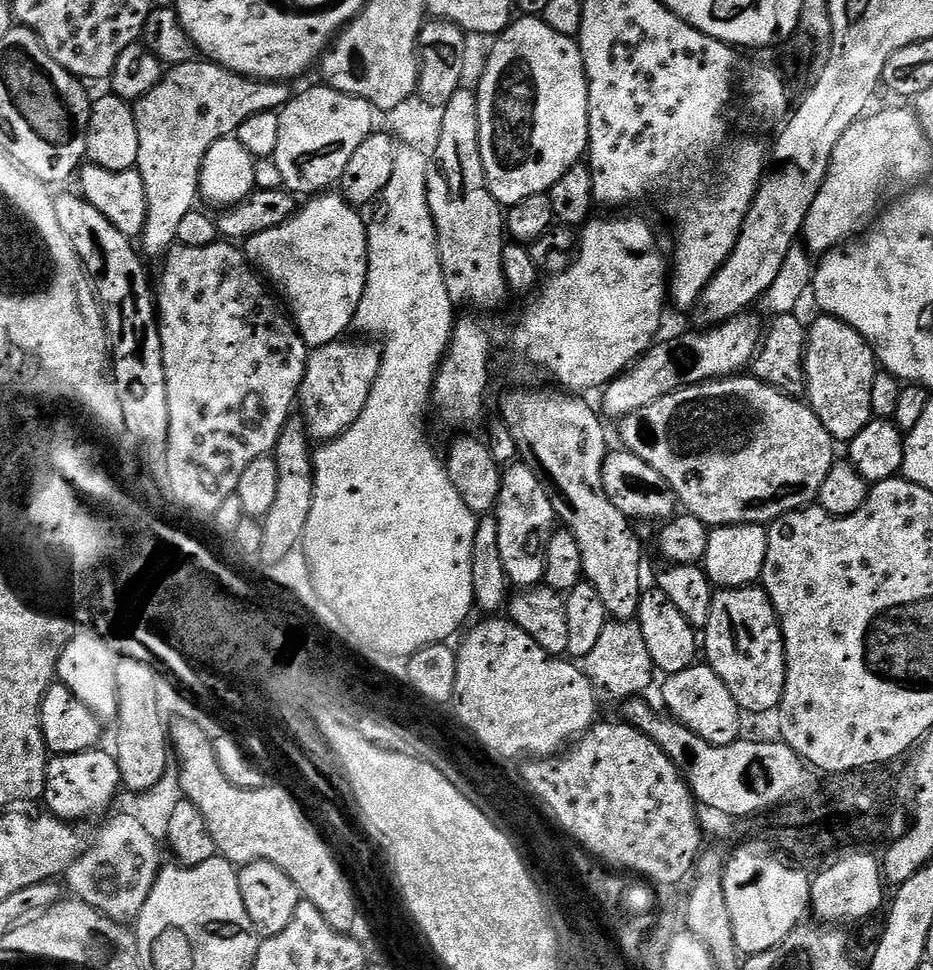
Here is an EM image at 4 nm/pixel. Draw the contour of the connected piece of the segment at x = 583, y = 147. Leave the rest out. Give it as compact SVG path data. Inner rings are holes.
M521 15L513 19L505 32L495 37L492 53L484 64L484 73L480 76L480 88L475 89L478 102L478 126L480 127L480 149L482 150L482 166L486 174L488 189L494 199L502 206L511 206L526 198L534 198L534 194L547 194L573 166L585 159L588 151L588 79L584 69L584 59L580 53L579 43L571 36L558 34L558 30L550 30L542 18Z

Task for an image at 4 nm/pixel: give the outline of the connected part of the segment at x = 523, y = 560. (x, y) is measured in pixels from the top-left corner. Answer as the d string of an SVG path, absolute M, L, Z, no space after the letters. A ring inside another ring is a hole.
M515 462L503 469L502 486L498 490L498 502L494 515L498 522L498 547L502 553L502 566L506 566L509 581L520 590L531 590L537 587L544 579L544 567L546 566L544 555L548 549L548 539L552 537L557 527L558 517L554 506L550 506L550 498L542 482L536 477L534 470L530 470L528 464Z

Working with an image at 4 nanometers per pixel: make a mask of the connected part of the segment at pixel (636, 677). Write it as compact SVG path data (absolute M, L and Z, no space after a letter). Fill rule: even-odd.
M610 620L603 628L597 645L583 657L582 670L595 691L597 701L623 703L644 694L654 680L656 667L642 636L641 626L635 620Z

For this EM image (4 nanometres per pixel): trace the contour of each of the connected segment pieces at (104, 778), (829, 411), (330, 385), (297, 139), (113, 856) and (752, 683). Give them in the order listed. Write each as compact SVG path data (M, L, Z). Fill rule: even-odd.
M97 746L78 754L53 755L49 759L42 804L51 815L59 820L81 822L102 815L115 802L116 791L122 788L118 762L111 751L102 749Z
M817 315L813 324L807 325L808 345L804 351L804 387L806 403L826 426L832 439L849 442L874 419L870 406L870 390L878 371L874 350L846 322L833 316Z
M341 338L330 342L326 346L315 349L308 357L308 365L304 371L304 381L300 383L300 395L298 397L298 412L302 417L304 431L316 442L327 442L338 438L351 426L362 414L362 410L368 401L370 390L376 381L376 375L380 373L381 349L372 344L359 344L356 340Z
M327 86L319 87L308 88L301 96L300 93L293 95L292 99L279 109L278 150L274 159L282 174L284 188L300 198L311 198L335 189L350 162L350 157L374 131L374 125L372 125L374 109L367 100L350 94L342 94Z
M125 811L112 817L101 828L96 840L68 867L64 880L75 899L86 902L114 921L133 923L141 913L162 867L162 862L156 859L161 843Z
M763 587L722 588L713 595L710 622L702 630L702 652L703 655L704 652L708 655L708 667L714 669L718 678L722 678L722 682L726 682L740 709L745 712L757 712L779 708L788 663L784 660L784 636L780 633L780 622L776 619L774 606Z

